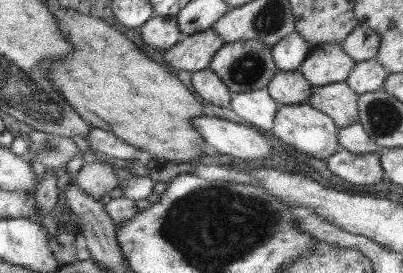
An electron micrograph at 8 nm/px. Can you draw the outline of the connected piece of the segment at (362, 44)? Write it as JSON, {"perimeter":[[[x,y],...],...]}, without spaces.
{"perimeter":[[[364,22],[343,40],[341,49],[355,62],[372,59],[379,47],[379,36]]]}

